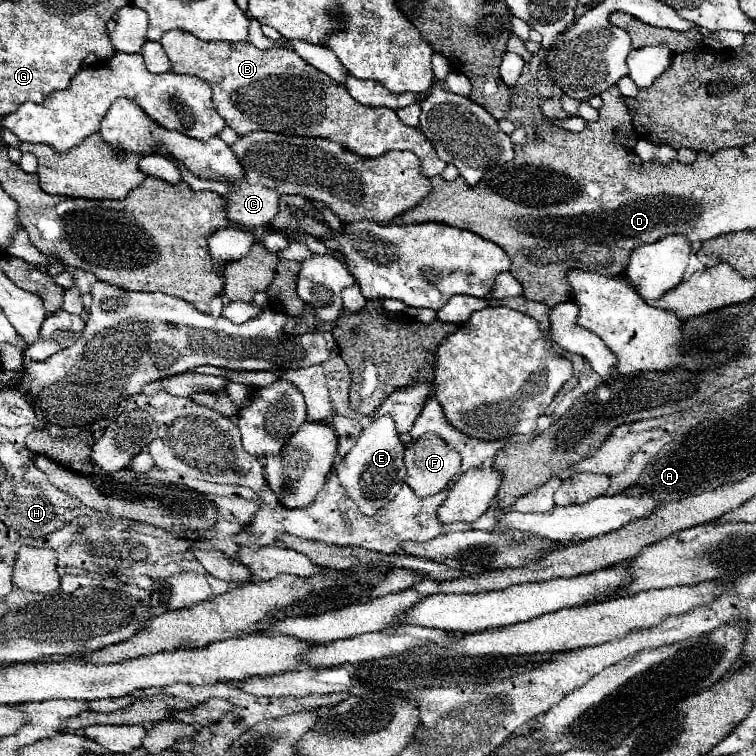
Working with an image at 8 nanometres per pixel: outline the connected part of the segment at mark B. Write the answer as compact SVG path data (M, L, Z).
M184 30L166 32L160 40L164 46L172 70L176 74L196 76L212 86L212 100L218 114L236 134L248 134L254 130L290 134L290 136L310 136L310 138L328 138L340 144L344 150L360 158L378 158L390 150L412 150L420 160L420 172L426 178L440 176L446 162L442 162L432 148L432 142L420 132L420 128L406 126L398 120L396 112L390 108L370 108L352 100L344 86L336 86L334 80L328 80L322 72L308 66L292 48L268 48L260 50L250 42L204 42Z

